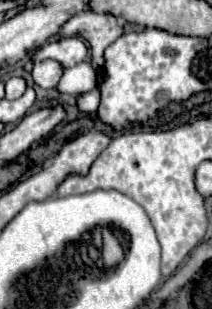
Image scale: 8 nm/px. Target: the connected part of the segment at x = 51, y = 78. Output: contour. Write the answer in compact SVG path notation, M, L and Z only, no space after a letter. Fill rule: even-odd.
M46 59L46 61L40 61L34 65L32 69L32 77L34 77L34 83L42 89L54 89L56 83L60 81L60 75L64 73L64 69L60 67L60 63L52 61L52 59Z

